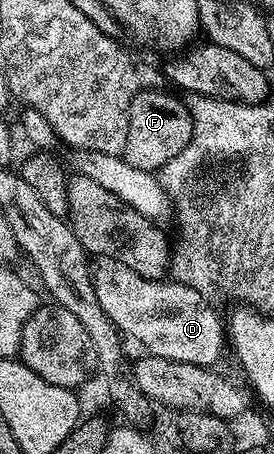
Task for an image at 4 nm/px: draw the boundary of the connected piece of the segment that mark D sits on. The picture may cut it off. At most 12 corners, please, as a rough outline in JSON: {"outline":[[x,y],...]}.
{"outline":[[93,269],[97,303],[152,357],[216,364],[225,325],[200,290]]}

